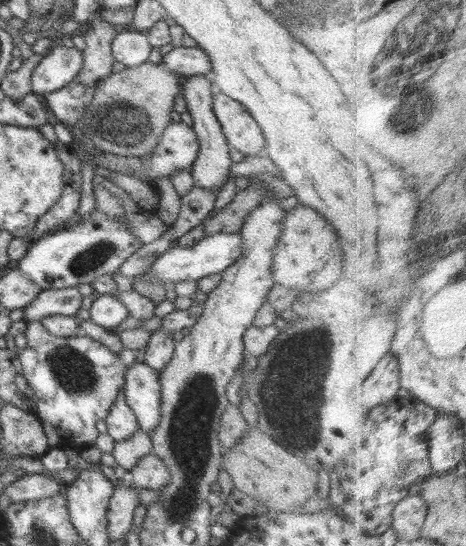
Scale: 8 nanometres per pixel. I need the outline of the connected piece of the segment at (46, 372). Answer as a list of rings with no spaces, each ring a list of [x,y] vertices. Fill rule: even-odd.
[[[39,320],[28,322],[23,333],[26,335],[27,345],[19,352],[18,358],[22,365],[23,377],[37,398],[36,416],[42,424],[50,423],[55,428],[64,446],[75,451],[91,446],[99,435],[96,422],[105,420],[117,394],[123,390],[128,367],[144,361],[145,349],[132,350],[124,346],[121,353],[112,353],[108,347],[84,333],[70,337],[54,336]]]

